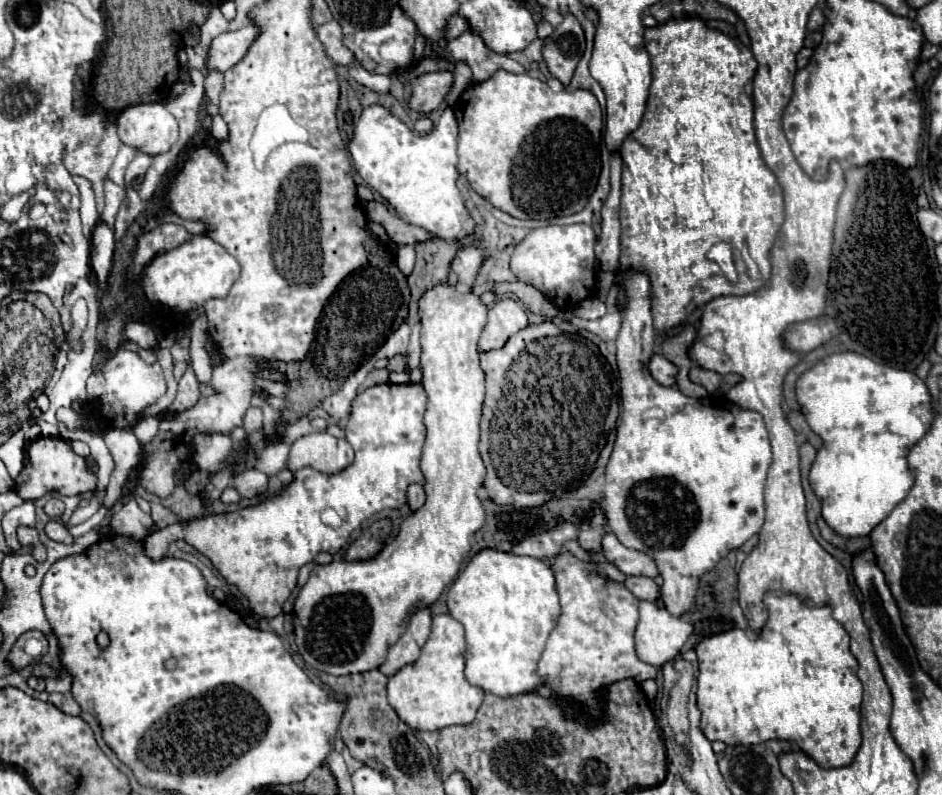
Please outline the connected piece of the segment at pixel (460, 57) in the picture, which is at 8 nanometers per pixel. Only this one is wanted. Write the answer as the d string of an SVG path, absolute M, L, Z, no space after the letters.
M465 31L461 37L449 41L449 45L443 51L445 51L447 59L451 59L453 63L457 63L457 61L469 63L469 67L473 69L473 81L475 83L489 79L499 69L505 69L511 73L523 73L525 71L509 55L501 55L501 53L491 51L485 45L485 41L481 39L481 35L475 31Z

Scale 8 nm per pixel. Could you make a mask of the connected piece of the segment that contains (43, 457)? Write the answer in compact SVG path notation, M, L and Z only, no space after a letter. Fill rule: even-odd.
M37 437L33 441L29 441L27 445L27 467L19 473L19 477L15 479L15 493L21 497L21 499L39 499L47 493L59 493L59 495L81 495L81 493L87 493L87 491L95 491L97 489L97 477L89 471L87 467L87 461L85 457L79 457L73 449L71 449L71 443L61 439L61 437Z

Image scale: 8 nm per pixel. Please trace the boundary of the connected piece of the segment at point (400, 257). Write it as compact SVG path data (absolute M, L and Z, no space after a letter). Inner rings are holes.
M399 245L397 249L397 265L399 269L409 275L413 271L413 263L415 263L415 249L411 245Z

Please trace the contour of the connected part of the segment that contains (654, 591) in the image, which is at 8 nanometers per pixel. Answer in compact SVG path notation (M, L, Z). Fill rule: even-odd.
M627 577L625 585L629 587L629 591L637 599L645 599L645 601L659 601L661 599L659 585L649 577Z

